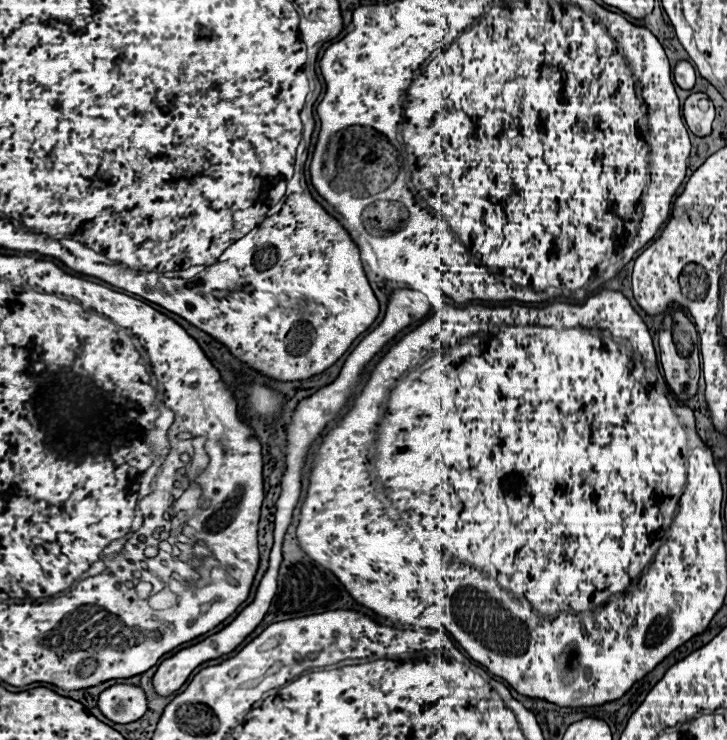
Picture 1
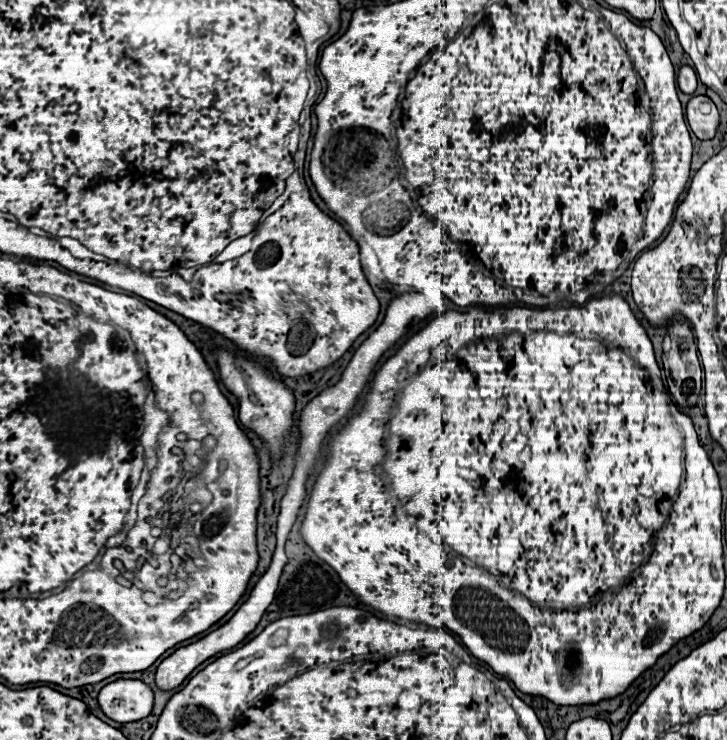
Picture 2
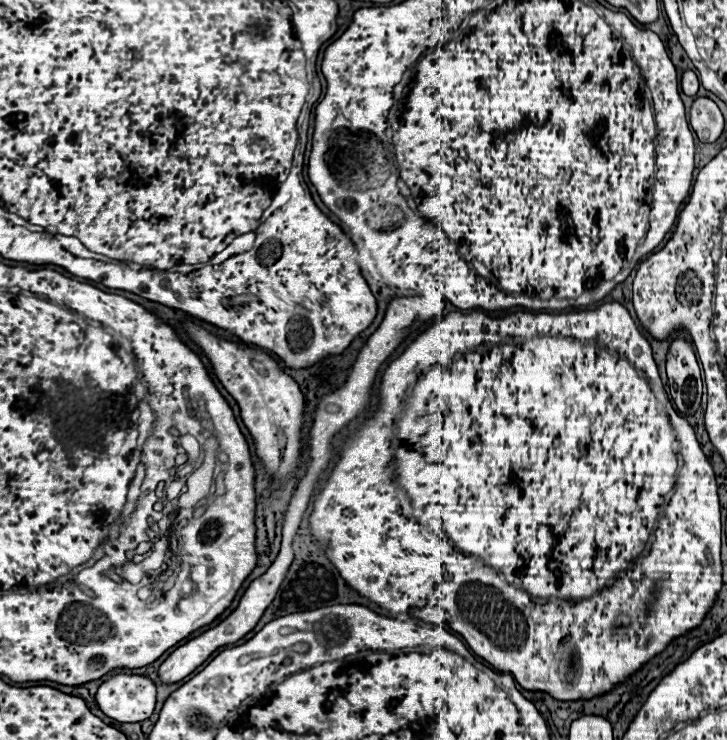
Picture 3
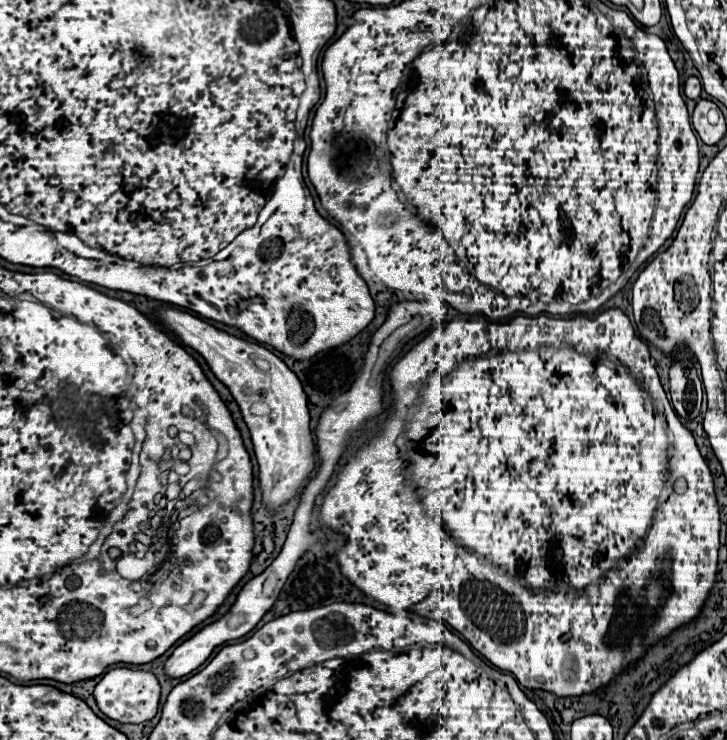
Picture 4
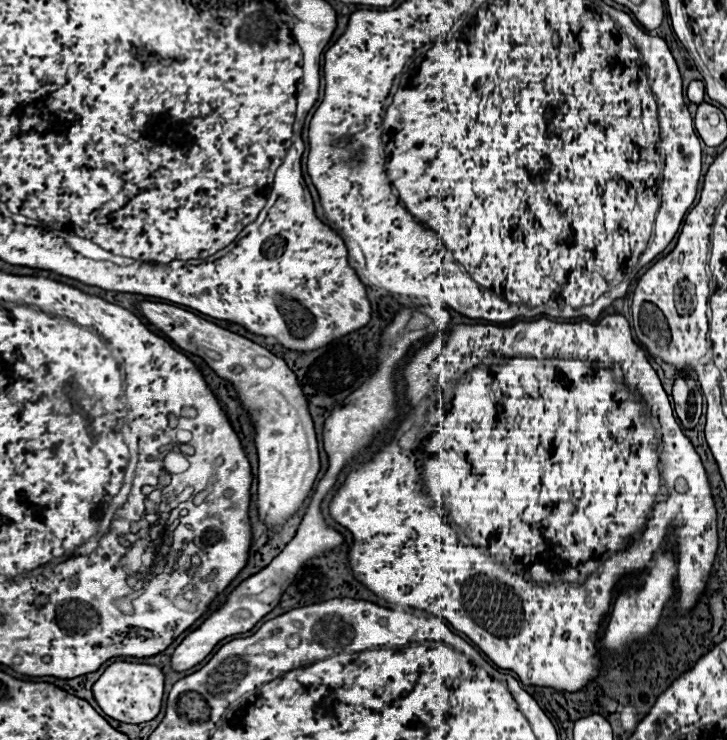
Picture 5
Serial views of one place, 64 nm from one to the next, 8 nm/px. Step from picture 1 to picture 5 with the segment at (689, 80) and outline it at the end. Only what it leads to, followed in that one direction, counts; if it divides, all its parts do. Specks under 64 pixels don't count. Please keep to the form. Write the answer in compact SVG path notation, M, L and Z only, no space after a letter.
M700 80L690 82L690 86L688 86L688 98L694 104L702 104L704 102L704 82L700 82Z

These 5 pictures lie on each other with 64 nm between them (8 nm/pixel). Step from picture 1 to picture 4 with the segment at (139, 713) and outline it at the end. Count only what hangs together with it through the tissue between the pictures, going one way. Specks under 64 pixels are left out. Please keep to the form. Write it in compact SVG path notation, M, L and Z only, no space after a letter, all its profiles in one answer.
M116 666L108 670L102 680L94 688L94 698L100 706L100 710L118 722L124 724L140 724L146 720L152 720L158 712L160 702L160 682L154 672L150 670L134 670L128 666Z

